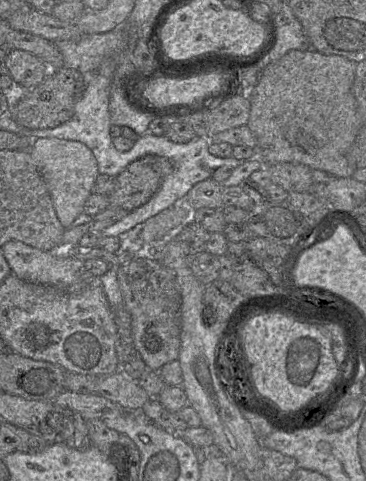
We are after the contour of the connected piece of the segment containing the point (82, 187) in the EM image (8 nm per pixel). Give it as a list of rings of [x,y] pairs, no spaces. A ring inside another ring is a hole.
[[[60,138],[35,139],[29,152],[50,193],[59,221],[65,229],[69,228],[83,213],[84,203],[93,193],[99,175],[93,152],[80,141]]]

